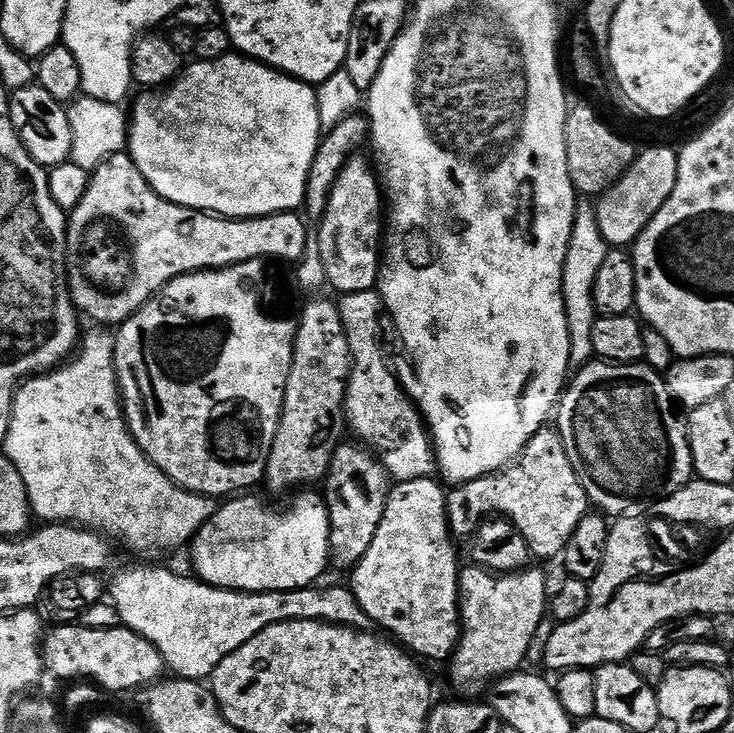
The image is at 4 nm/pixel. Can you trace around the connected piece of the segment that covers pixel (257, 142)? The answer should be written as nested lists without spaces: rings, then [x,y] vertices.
[[[229,54],[214,62],[196,60],[183,69],[182,75],[167,90],[159,94],[148,94],[130,116],[130,135],[127,151],[130,153],[138,170],[163,200],[177,204],[183,208],[193,208],[196,212],[207,212],[213,216],[225,216],[227,220],[253,220],[259,216],[269,216],[279,212],[294,212],[304,204],[304,195],[308,185],[310,166],[314,166],[314,158],[320,149],[322,129],[318,116],[318,98],[316,88],[302,80],[295,80],[285,72],[271,68],[269,64],[261,64],[243,54]]]

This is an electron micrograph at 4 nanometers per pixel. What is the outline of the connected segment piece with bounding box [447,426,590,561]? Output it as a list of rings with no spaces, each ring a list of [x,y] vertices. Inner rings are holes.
[[[546,426],[524,448],[520,459],[502,472],[467,480],[447,493],[448,527],[457,537],[471,537],[489,518],[509,520],[528,543],[533,557],[552,560],[563,553],[590,512],[590,501],[555,427]]]

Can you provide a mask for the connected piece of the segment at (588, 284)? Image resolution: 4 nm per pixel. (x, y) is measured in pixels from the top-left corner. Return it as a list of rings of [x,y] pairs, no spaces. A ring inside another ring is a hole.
[[[577,211],[576,226],[570,234],[568,253],[564,263],[564,305],[568,329],[572,339],[572,364],[583,366],[593,359],[592,331],[598,319],[594,306],[594,282],[598,278],[598,270],[602,270],[602,262],[606,262],[610,245],[602,238],[602,230],[596,225],[595,211]]]

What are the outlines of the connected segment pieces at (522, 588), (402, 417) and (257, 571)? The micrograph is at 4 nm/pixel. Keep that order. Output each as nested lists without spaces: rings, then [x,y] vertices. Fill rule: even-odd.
[[[483,566],[465,567],[460,573],[460,622],[462,631],[460,642],[456,645],[455,655],[460,656],[460,673],[456,680],[460,684],[480,684],[483,680],[495,681],[515,673],[521,667],[524,655],[532,648],[540,623],[550,608],[550,587],[548,580],[536,569],[529,567],[522,572],[497,574]]]
[[[379,291],[346,293],[338,300],[344,333],[352,351],[352,373],[344,395],[344,419],[357,441],[367,446],[397,481],[426,480],[437,471],[436,450],[419,408],[412,403],[404,385],[384,361],[380,345],[380,312],[385,311]]]
[[[308,490],[293,502],[292,508],[279,512],[267,508],[260,500],[245,495],[221,503],[216,513],[201,526],[190,545],[195,575],[205,584],[216,588],[228,588],[232,592],[289,592],[299,588],[310,588],[324,571],[330,568],[330,514],[323,495]]]

